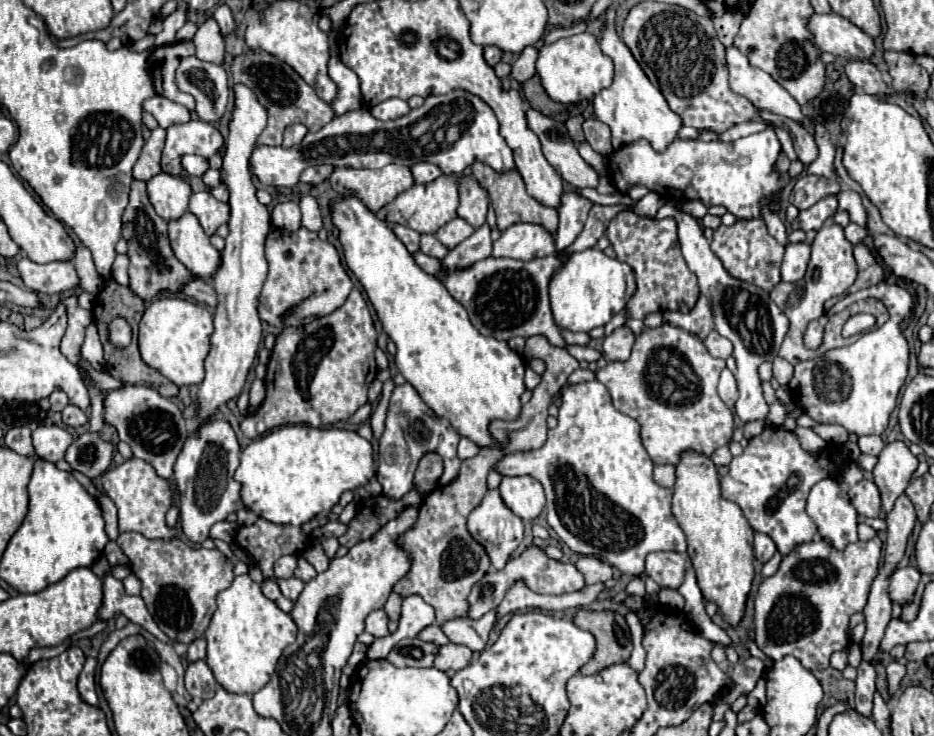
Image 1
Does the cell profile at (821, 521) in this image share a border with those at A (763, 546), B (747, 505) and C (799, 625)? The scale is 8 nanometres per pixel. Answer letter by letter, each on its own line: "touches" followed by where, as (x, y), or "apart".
A: apart
B: touches (807, 497)
C: touches (833, 546)

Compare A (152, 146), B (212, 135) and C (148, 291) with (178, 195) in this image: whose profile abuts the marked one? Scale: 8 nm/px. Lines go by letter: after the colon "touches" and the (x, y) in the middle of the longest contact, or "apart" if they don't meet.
A: touches (154, 176)
B: touches (171, 174)
C: touches (153, 205)

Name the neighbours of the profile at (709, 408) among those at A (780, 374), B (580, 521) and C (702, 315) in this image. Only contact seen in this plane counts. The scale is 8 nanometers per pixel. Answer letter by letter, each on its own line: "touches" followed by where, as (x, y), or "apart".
A: apart
B: touches (627, 416)
C: touches (684, 329)

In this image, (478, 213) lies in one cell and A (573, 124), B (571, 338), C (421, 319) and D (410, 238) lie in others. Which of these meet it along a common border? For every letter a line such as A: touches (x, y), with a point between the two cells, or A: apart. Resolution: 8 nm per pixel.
A: apart
B: apart
C: apart
D: apart

